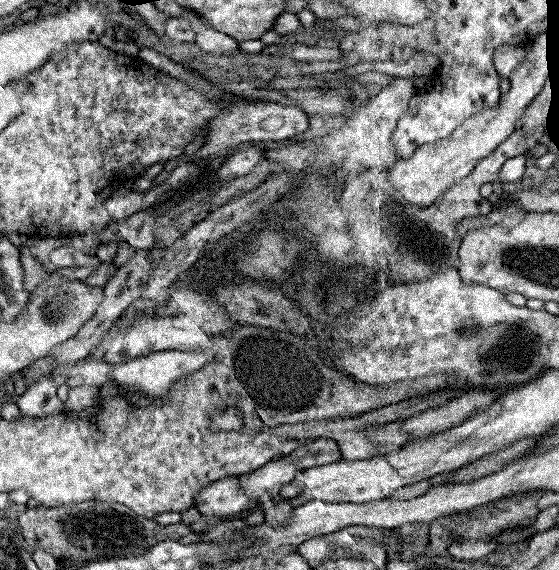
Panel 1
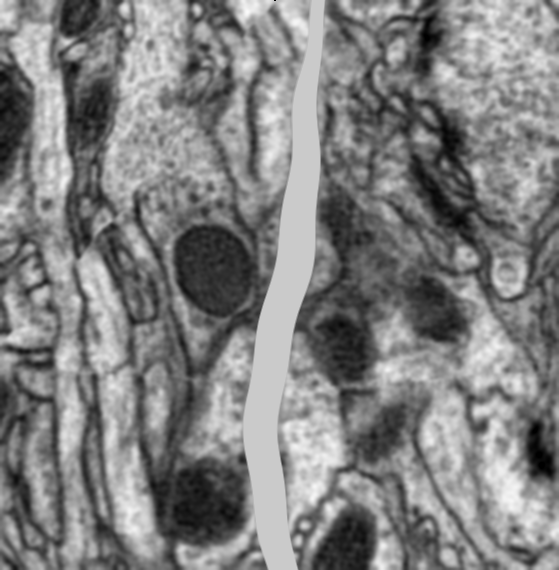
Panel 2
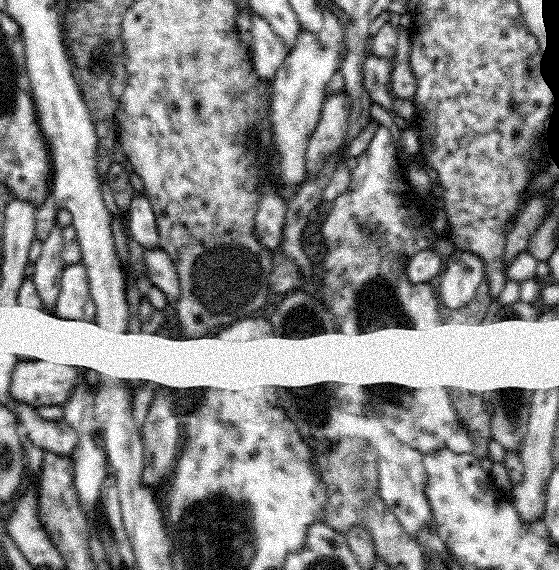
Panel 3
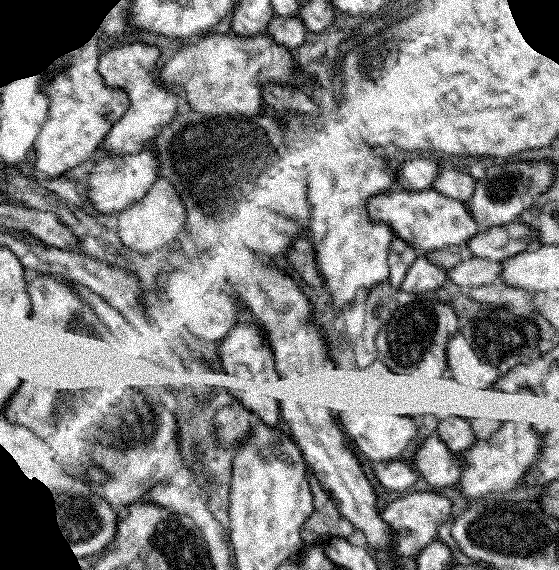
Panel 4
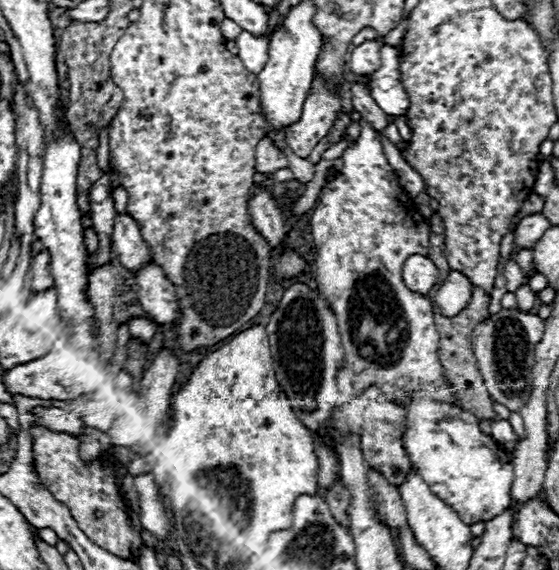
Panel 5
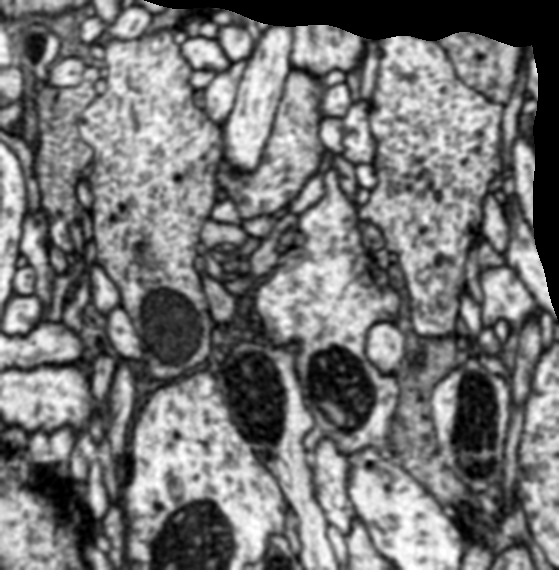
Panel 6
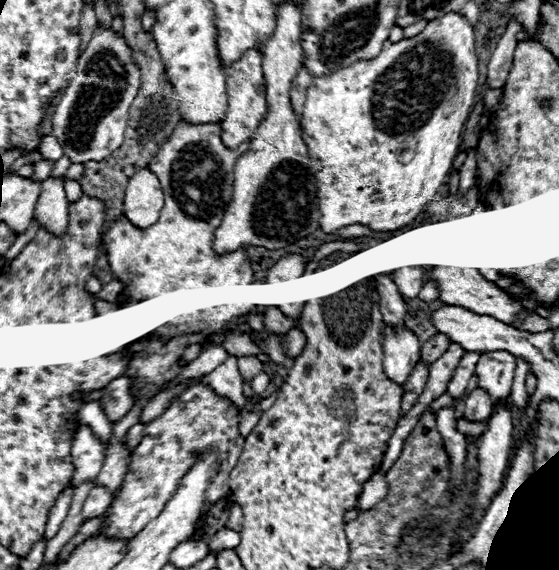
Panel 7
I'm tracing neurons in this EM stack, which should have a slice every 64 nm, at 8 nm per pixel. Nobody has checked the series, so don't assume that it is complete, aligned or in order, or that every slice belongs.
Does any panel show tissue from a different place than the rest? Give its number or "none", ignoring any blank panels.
4

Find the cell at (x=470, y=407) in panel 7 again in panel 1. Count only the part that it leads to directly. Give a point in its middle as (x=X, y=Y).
(x=294, y=568)

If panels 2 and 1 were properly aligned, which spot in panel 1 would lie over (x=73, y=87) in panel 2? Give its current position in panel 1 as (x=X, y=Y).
(x=81, y=559)

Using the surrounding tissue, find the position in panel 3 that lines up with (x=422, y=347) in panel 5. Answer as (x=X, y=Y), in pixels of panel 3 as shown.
(x=427, y=393)

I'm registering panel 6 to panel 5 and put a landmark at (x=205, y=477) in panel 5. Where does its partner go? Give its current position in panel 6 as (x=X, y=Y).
(x=182, y=520)

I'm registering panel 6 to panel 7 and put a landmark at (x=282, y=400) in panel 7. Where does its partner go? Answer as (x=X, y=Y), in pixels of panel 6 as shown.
(x=194, y=232)

